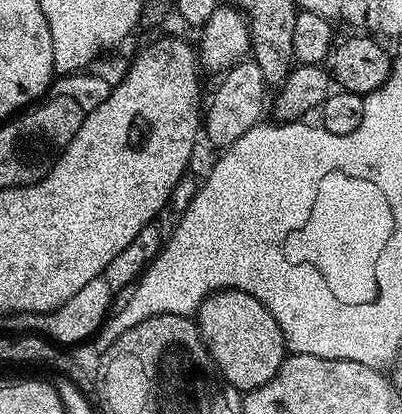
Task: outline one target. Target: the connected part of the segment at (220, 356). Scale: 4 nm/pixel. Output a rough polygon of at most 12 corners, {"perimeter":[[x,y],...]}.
{"perimeter":[[216,290],[195,321],[232,389],[257,389],[287,355],[275,316]]}

